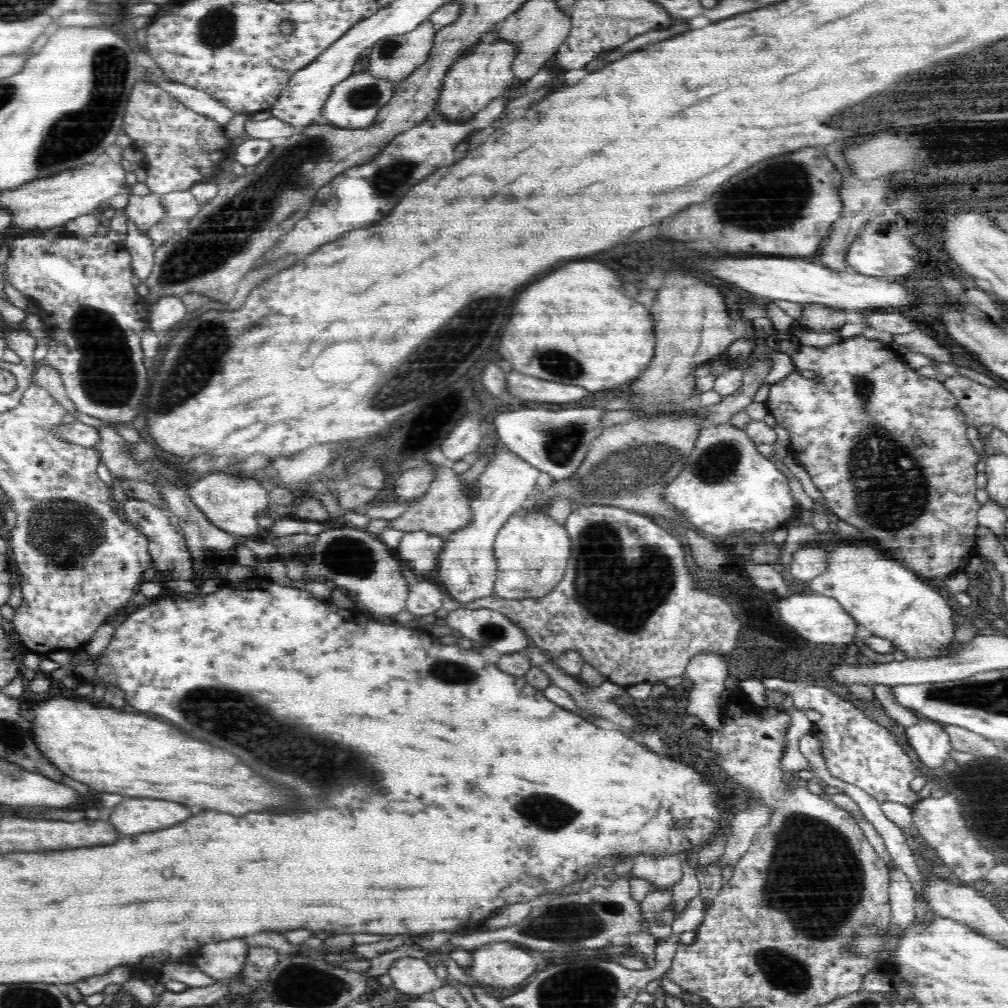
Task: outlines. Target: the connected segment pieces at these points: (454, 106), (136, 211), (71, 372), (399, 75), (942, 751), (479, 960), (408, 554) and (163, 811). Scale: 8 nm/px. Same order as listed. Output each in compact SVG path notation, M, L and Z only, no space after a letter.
M502 36L492 42L479 42L466 47L463 55L457 55L445 72L438 99L438 110L449 120L460 122L471 119L473 114L486 108L495 98L502 96L512 86L514 73L512 62L518 56L518 48Z
M150 192L148 196L130 194L128 205L125 208L130 223L134 223L136 228L144 234L150 232L153 224L168 219L165 210L162 207L162 196L155 192Z
M28 231L24 236L14 238L8 247L6 278L38 308L36 314L50 339L50 348L42 363L60 370L67 396L76 404L77 412L115 423L136 418L148 388L148 382L144 380L148 380L151 373L149 368L142 366L145 356L141 345L142 332L148 330L150 321L148 303L132 284L131 254L109 239L104 231L90 238L78 238L69 233L53 236Z
M430 18L424 19L417 27L404 34L392 35L375 42L368 53L366 70L380 79L390 79L393 84L405 79L413 70L424 64L428 58L437 33L435 23Z
M919 717L918 723L905 728L910 746L928 769L939 769L950 759L951 742L944 725Z
M504 942L473 949L472 959L474 964L466 973L490 988L518 986L536 972L536 962L530 952Z
M417 530L405 532L394 555L406 562L406 565L419 577L429 579L436 568L436 559L445 537Z
M124 797L122 802L113 808L109 820L122 834L140 834L148 830L168 828L190 816L192 812L180 802Z

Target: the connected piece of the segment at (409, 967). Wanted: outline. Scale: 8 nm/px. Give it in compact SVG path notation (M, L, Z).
M398 958L388 969L393 986L402 994L429 997L443 983L438 979L434 967L422 958Z

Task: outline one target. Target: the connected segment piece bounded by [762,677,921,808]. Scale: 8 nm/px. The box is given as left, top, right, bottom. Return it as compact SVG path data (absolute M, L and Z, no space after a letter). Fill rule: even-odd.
M772 677L762 680L762 684L765 689L791 696L790 707L804 711L814 709L821 714L813 731L821 742L821 757L825 759L826 768L834 778L865 790L880 802L896 802L912 808L920 800L910 789L910 782L921 774L921 770L914 765L888 729L866 717L850 701L832 696L832 692L822 686L809 686Z

